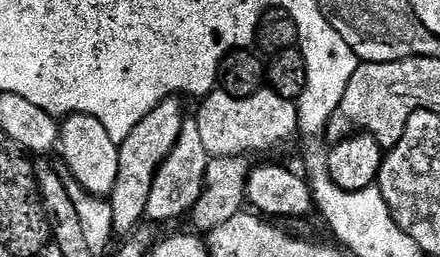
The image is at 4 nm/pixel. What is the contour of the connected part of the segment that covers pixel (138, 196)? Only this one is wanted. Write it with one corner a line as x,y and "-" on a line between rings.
175,96
166,98
157,108
153,108
153,112
149,112
149,116
145,116
145,120
141,120
141,124
137,124
137,128
133,128
133,132
129,132
127,139
119,143
117,184
113,184
109,195
116,235
130,235
140,225
138,222
144,221
149,188
153,188
155,174
159,171
159,165
169,156
169,152
173,152
181,136
185,115
179,102
182,101

